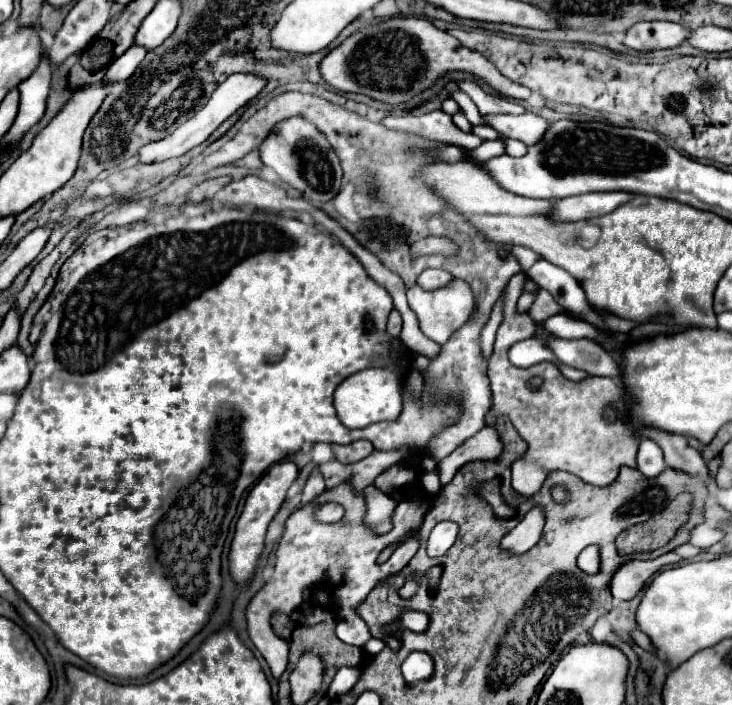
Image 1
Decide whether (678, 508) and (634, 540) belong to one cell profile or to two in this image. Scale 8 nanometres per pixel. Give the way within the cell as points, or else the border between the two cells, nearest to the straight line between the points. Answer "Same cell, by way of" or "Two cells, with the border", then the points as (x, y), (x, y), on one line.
Same cell, by way of (655, 526)

